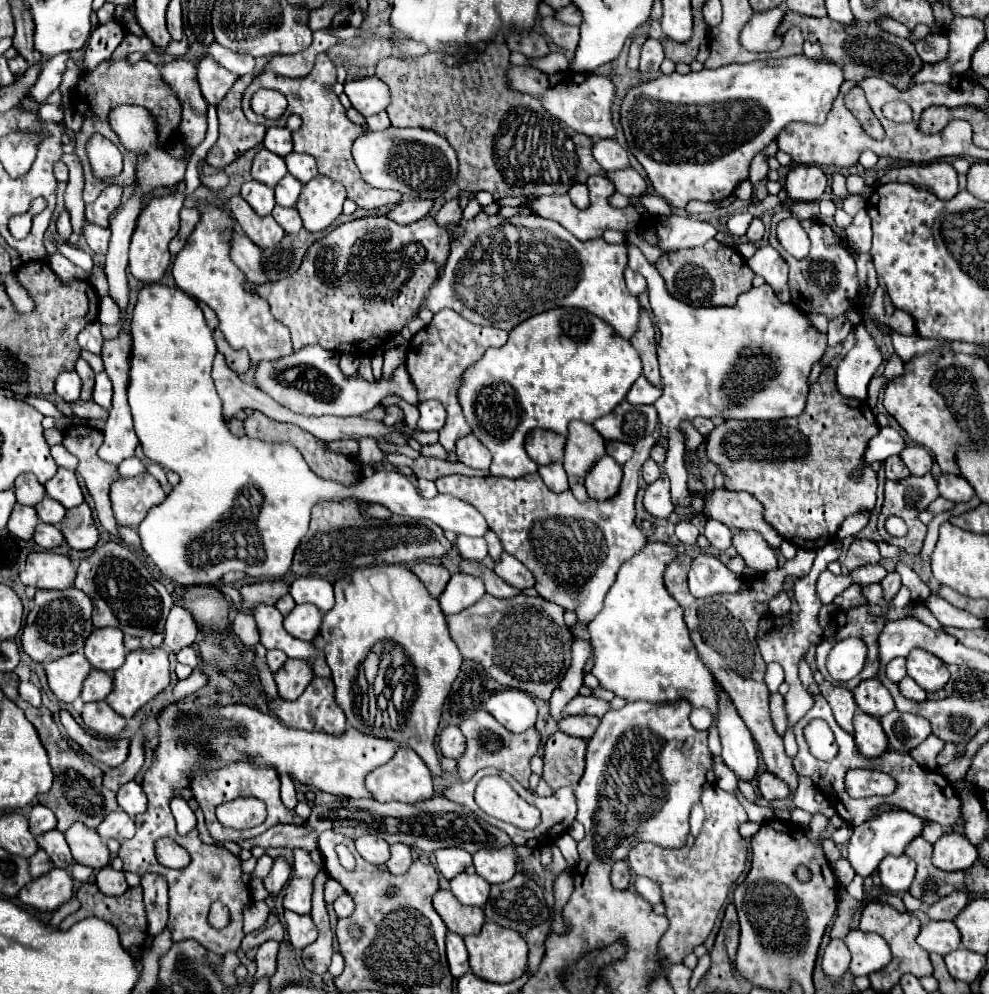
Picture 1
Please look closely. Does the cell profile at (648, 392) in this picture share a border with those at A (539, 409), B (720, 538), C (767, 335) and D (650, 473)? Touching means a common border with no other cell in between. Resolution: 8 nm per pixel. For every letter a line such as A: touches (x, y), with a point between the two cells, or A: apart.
A: touches (631, 385)
B: apart
C: touches (658, 397)
D: apart

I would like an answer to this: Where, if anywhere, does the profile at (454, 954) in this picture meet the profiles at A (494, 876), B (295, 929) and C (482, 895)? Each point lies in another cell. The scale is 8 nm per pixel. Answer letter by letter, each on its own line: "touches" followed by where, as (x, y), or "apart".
A: apart
B: apart
C: apart

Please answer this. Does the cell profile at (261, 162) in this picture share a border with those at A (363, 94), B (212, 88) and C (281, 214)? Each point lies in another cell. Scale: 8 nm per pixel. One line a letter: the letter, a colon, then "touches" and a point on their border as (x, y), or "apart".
A: apart
B: apart
C: apart

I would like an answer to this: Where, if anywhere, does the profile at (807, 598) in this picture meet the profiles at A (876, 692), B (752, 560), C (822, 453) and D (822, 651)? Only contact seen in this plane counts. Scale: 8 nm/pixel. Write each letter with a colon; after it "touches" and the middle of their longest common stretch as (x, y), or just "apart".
A: apart
B: apart
C: touches (825, 545)
D: touches (822, 638)

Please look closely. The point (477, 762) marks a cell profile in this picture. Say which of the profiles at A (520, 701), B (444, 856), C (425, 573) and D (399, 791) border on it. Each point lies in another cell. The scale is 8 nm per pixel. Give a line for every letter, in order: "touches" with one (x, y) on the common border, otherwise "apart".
A: touches (505, 726)
B: apart
C: apart
D: apart

